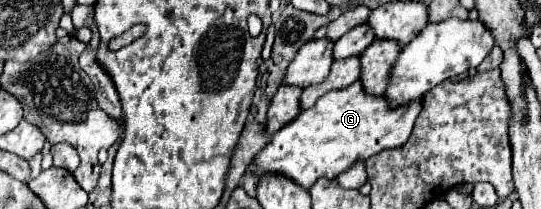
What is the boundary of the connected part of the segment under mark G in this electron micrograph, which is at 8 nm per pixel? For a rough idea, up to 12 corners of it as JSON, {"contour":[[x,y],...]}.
{"contour":[[328,92],[252,158],[310,190],[402,146],[422,100]]}

